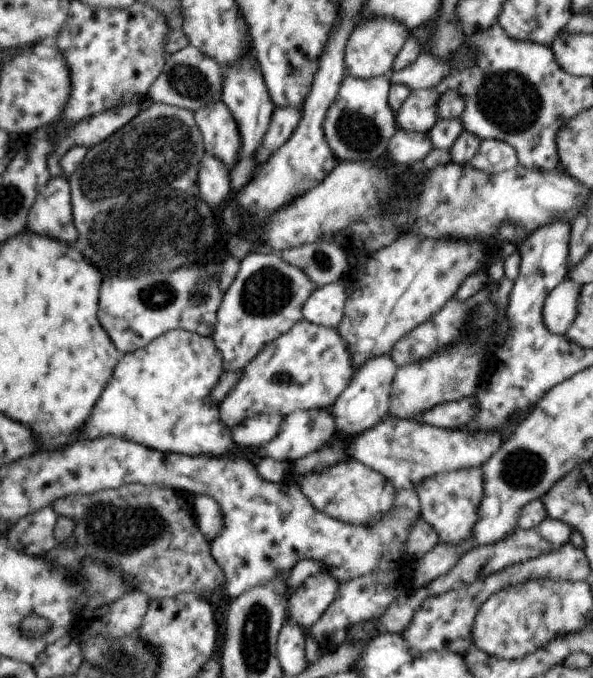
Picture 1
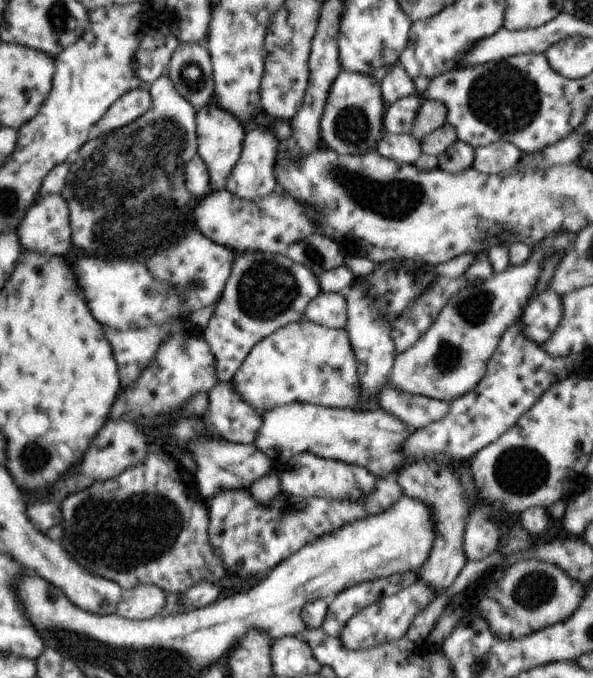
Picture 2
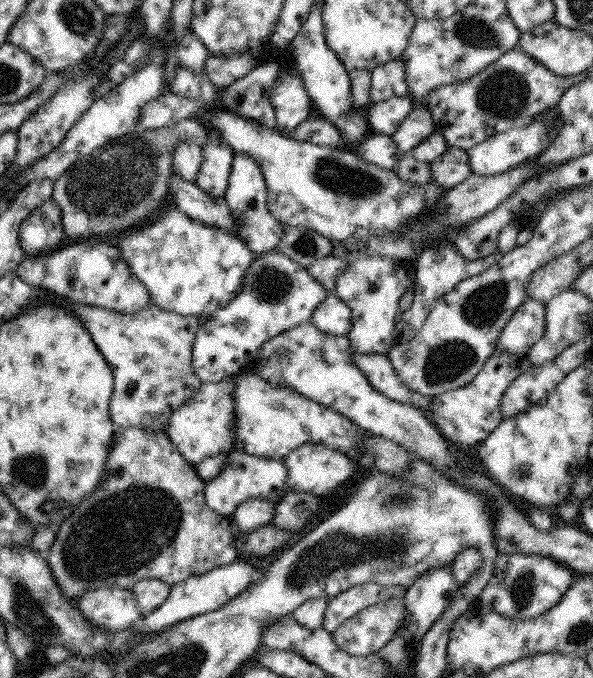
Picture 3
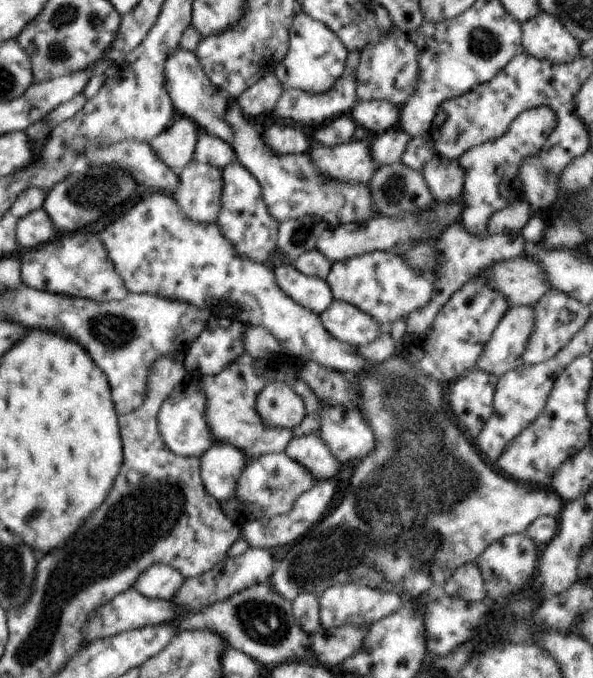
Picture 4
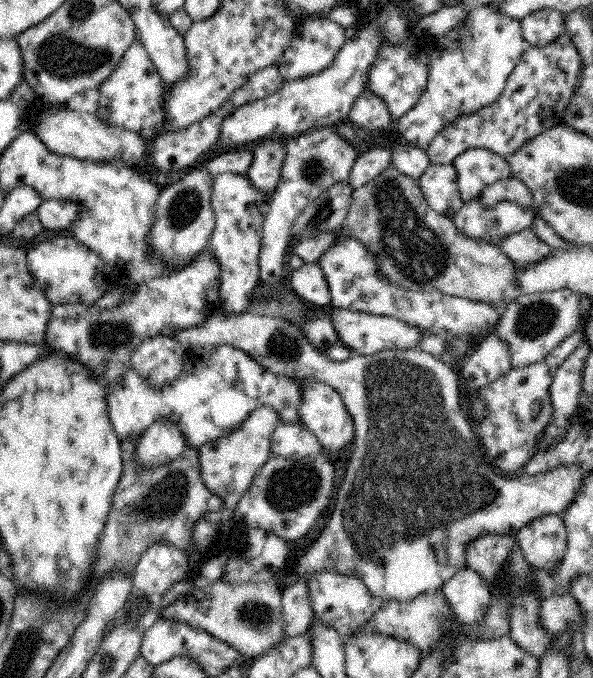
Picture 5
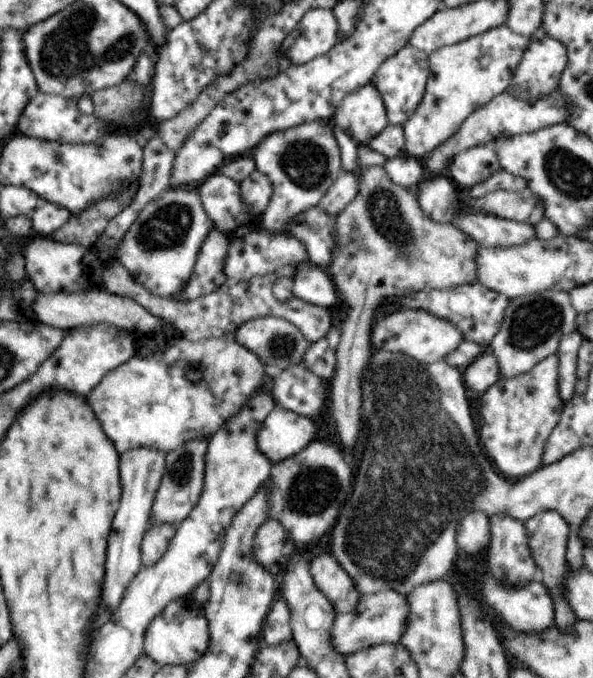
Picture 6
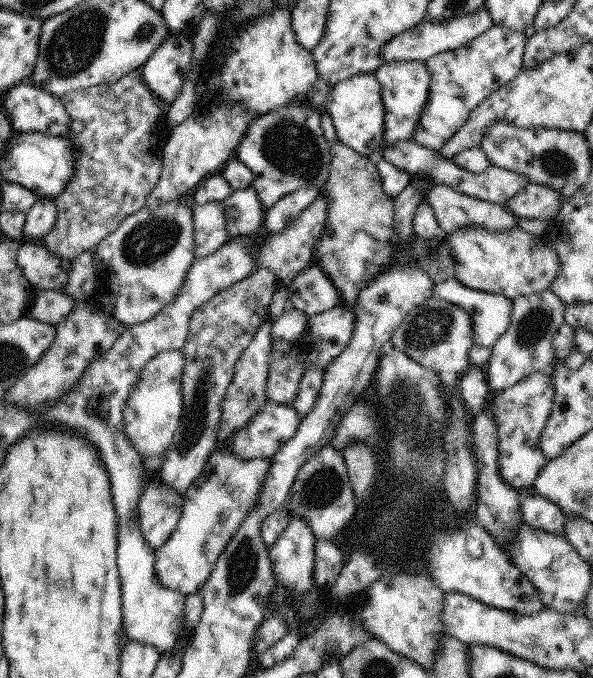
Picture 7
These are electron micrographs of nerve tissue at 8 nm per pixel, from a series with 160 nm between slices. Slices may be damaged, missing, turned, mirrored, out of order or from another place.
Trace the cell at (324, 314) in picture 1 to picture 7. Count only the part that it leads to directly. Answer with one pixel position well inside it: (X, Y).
(438, 335)

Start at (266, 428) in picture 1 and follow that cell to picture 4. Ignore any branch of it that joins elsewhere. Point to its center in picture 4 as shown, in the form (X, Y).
(183, 424)

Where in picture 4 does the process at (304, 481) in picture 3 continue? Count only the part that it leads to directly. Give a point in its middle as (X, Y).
(311, 451)

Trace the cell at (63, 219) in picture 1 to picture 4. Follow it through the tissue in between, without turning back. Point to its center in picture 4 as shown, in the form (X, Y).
(37, 227)

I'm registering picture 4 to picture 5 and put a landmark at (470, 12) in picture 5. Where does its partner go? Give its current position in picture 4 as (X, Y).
(470, 12)

